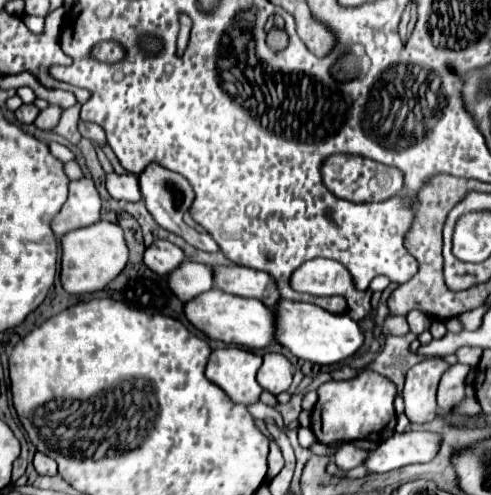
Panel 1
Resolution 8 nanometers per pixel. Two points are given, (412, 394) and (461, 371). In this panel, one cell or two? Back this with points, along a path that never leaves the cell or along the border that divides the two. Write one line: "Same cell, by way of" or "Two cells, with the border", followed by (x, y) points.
Two cells, with the border (438, 415), (438, 403), (436, 400), (438, 384), (441, 380), (441, 377), (452, 366)

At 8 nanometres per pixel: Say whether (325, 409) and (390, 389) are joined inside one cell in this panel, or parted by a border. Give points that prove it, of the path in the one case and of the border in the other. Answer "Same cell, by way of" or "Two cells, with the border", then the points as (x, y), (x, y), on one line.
Same cell, by way of (358, 399)

